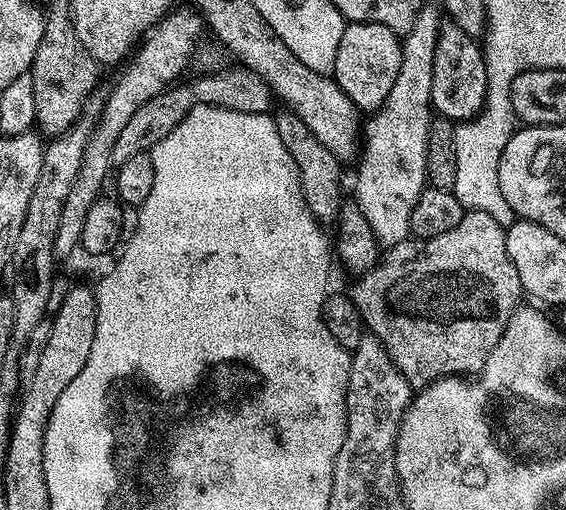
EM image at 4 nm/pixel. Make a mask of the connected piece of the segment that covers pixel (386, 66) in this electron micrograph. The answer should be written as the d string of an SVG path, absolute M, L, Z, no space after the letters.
M347 22L341 32L341 44L337 44L337 60L333 77L335 83L353 100L360 112L374 112L385 104L393 84L397 84L397 72L401 72L403 44L400 35L385 28L385 24L372 22Z

